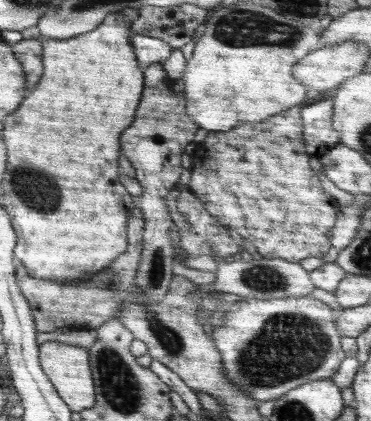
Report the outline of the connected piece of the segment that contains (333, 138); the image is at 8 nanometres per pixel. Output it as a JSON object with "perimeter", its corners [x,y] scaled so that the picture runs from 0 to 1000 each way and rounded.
{"perimeter":[[[846,238],[811,254],[811,280],[819,283],[822,349],[830,366],[863,375],[889,352],[914,342],[914,318],[898,304],[898,240]]]}

